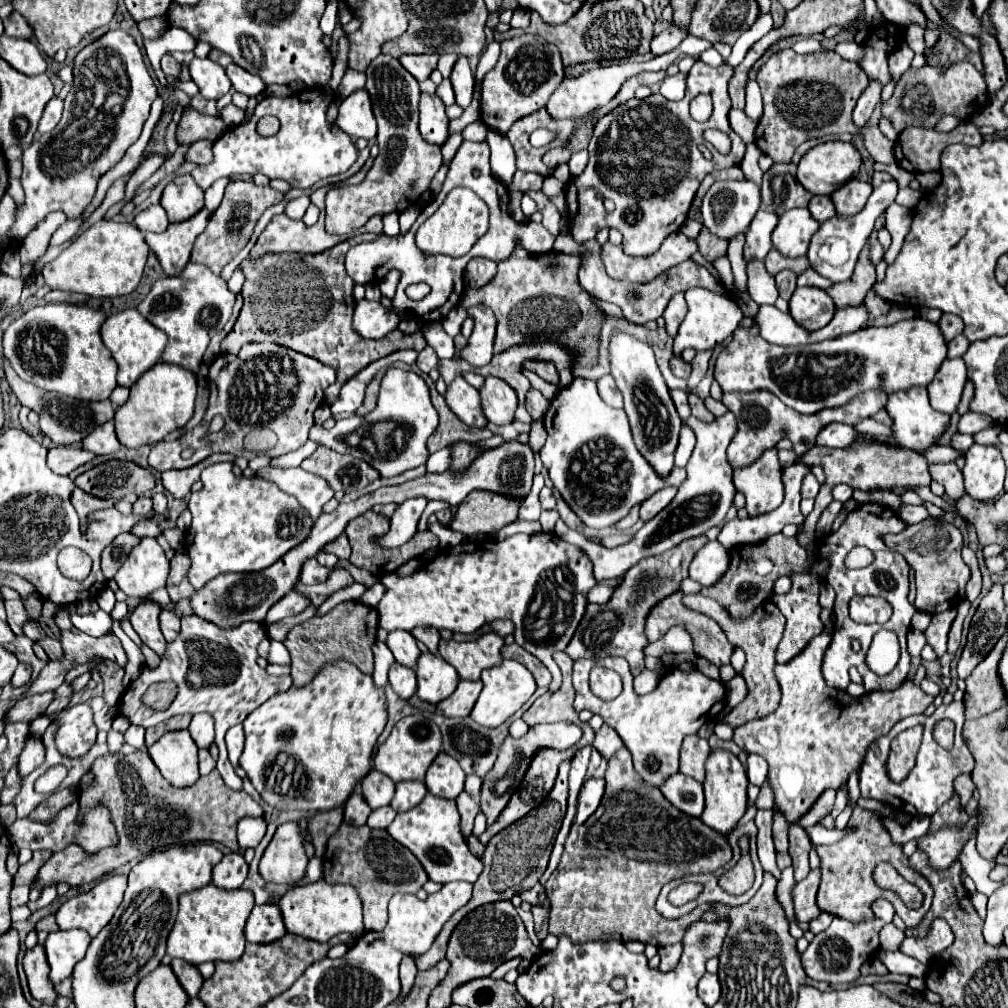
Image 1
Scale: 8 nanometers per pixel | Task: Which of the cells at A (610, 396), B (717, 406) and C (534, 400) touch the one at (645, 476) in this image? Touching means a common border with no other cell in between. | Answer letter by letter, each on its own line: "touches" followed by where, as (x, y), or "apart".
A: touches (604, 401)
B: apart
C: touches (547, 409)

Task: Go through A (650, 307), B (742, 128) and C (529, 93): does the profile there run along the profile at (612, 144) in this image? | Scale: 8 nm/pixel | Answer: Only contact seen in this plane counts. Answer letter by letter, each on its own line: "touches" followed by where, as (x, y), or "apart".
A: touches (575, 241)
B: touches (732, 128)
C: apart

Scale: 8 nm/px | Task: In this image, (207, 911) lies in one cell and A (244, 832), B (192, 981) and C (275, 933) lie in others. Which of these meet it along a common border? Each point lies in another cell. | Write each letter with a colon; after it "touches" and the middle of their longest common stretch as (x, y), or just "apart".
A: apart
B: touches (184, 960)
C: touches (245, 924)

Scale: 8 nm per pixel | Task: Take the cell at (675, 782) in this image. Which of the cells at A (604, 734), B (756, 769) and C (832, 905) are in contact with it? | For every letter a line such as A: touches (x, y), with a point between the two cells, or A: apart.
A: apart
B: apart
C: apart

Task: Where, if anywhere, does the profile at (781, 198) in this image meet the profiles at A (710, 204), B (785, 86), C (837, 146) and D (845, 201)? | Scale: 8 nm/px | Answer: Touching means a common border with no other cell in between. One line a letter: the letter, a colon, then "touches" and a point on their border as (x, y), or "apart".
A: touches (760, 196)
B: touches (783, 162)
C: touches (801, 183)
D: apart

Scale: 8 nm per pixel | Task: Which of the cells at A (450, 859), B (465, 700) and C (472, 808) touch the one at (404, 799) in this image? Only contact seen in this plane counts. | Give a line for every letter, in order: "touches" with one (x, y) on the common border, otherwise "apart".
A: touches (414, 806)
B: apart
C: apart

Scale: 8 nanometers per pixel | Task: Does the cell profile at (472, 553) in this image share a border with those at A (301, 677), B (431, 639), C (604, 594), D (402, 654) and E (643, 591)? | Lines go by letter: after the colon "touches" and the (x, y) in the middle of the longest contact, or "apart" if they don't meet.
A: touches (378, 616)
B: touches (424, 626)
C: touches (588, 593)
D: touches (401, 630)
E: touches (577, 627)

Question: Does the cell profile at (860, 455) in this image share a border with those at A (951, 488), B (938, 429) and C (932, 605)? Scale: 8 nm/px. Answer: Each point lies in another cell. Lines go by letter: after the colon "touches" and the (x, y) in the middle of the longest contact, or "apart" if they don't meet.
A: touches (929, 473)
B: touches (910, 448)
C: apart

